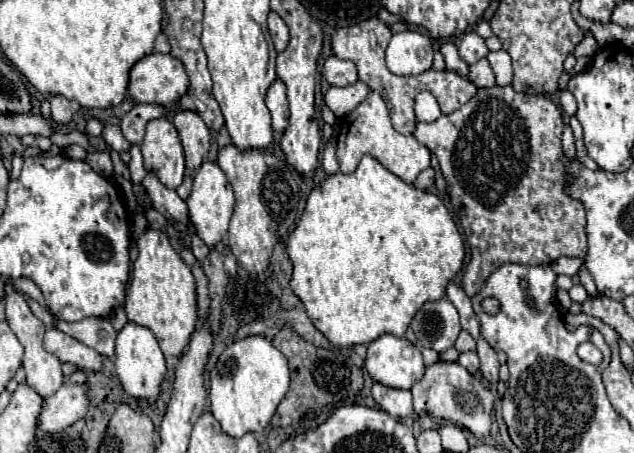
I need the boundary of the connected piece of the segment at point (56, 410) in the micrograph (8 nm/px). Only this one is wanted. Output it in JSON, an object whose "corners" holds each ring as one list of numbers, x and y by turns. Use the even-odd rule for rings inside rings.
{"corners":[[82,384,62,386,56,394,44,400,38,414,38,430,42,432,62,432,86,414,88,398]]}

